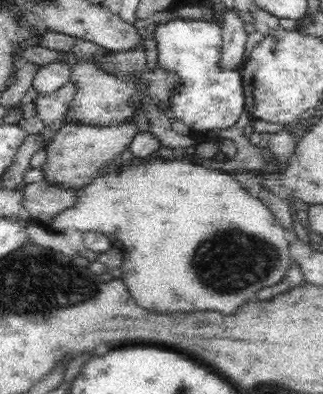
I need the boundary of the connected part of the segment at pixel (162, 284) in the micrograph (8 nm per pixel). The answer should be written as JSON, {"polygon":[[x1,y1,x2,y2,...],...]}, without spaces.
{"polygon":[[155,160,147,162,141,166,125,166,117,168,103,178,96,178,87,186,79,190,76,203,62,210,59,214,47,219,47,226,57,233,64,233,67,229,75,229,79,232,99,232,103,234,115,234,121,240,123,249,123,263,120,266,122,271,122,281,127,284,131,297,143,304,143,308,151,312,205,312,205,310,215,310,215,312,235,312,239,304,245,304,247,300,255,298,255,294,261,288,271,288,280,284,283,278,287,277,286,272,293,268,292,257,289,254,289,242,285,239,285,232,275,215,263,205,258,197,251,196,241,185,233,179,229,173,222,173,213,169,213,174,209,174,207,167,197,166,197,163,185,162,181,160]]}

